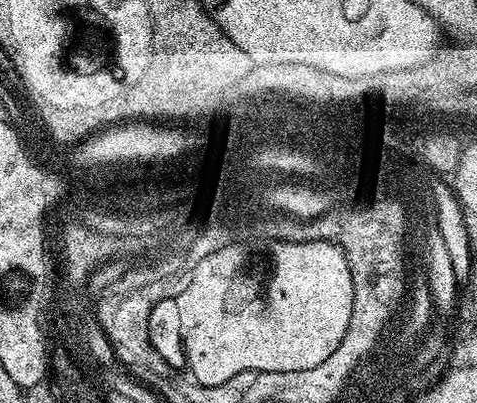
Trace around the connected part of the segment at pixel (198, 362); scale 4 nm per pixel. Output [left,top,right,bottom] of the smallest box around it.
[173,241,354,387]

